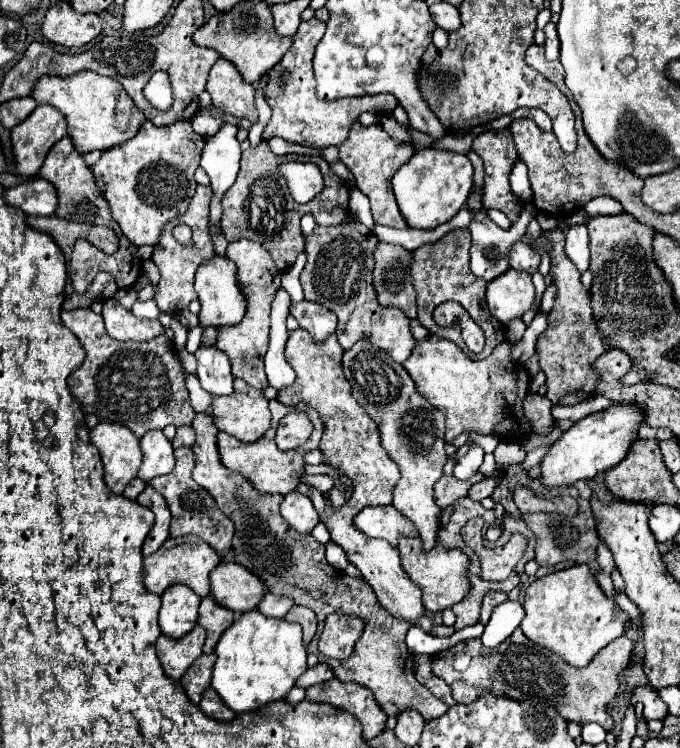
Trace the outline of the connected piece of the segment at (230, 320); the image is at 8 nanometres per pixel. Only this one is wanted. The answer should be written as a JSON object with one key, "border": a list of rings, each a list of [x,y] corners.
{"border":[[[213,256],[207,264],[199,266],[199,272],[195,274],[195,292],[199,294],[201,312],[199,312],[199,324],[201,326],[235,326],[239,320],[243,320],[247,304],[245,296],[237,282],[235,264],[231,264],[225,256]]]}

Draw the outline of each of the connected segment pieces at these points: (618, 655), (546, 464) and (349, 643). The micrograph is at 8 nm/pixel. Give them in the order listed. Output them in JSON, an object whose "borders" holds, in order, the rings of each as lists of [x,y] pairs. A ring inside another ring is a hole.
{"borders":[[[[517,628],[499,648],[493,650],[483,648],[479,638],[471,638],[435,654],[433,672],[451,686],[453,698],[459,704],[471,704],[471,700],[477,700],[477,696],[483,696],[483,692],[491,692],[493,696],[507,696],[511,700],[545,698],[555,704],[563,720],[577,722],[581,726],[587,722],[597,722],[609,732],[609,706],[621,694],[619,676],[623,668],[629,666],[631,654],[633,642],[629,638],[617,638],[607,648],[603,648],[603,652],[599,652],[591,664],[585,668],[575,668],[563,662],[561,656],[547,652],[547,648],[531,644],[531,640],[523,636],[523,630]]],[[[615,404],[609,410],[591,414],[575,422],[543,456],[541,460],[541,484],[547,488],[573,486],[579,480],[593,480],[595,476],[607,472],[611,466],[619,464],[631,442],[637,438],[639,424],[643,422],[643,412],[631,404]]],[[[333,612],[325,620],[325,630],[319,638],[319,650],[330,658],[345,660],[355,650],[363,628],[365,622],[357,620],[357,616],[343,616]]]]}

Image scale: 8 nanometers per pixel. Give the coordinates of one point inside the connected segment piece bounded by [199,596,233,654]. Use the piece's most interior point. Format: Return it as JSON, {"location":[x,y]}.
{"location":[213,617]}

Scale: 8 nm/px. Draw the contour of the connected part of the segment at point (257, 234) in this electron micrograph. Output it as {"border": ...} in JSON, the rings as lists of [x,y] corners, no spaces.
{"border":[[[265,140],[257,146],[247,148],[241,158],[237,182],[223,194],[221,200],[223,204],[221,230],[227,236],[227,240],[247,238],[259,242],[273,256],[279,270],[291,268],[295,264],[297,254],[303,252],[305,240],[299,228],[299,220],[301,216],[307,214],[307,206],[301,206],[291,198],[287,182],[279,172],[279,166],[285,162],[289,162],[289,154],[287,156],[273,154]]]}

